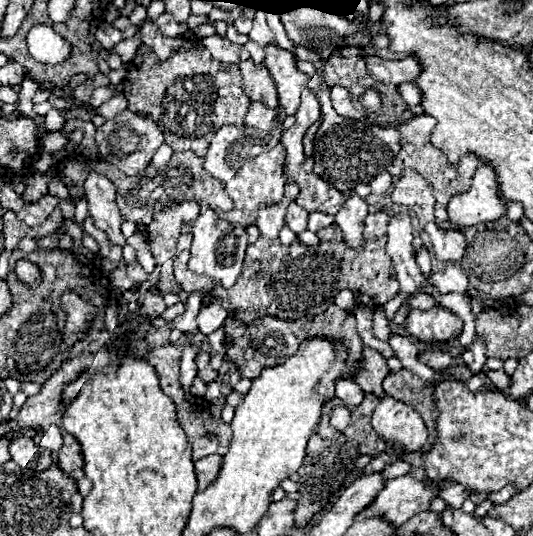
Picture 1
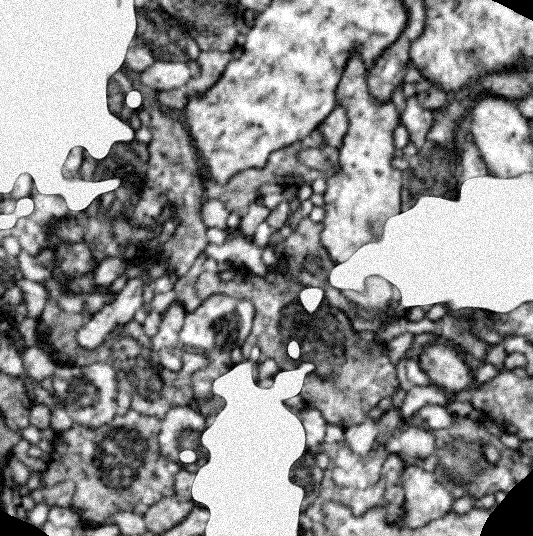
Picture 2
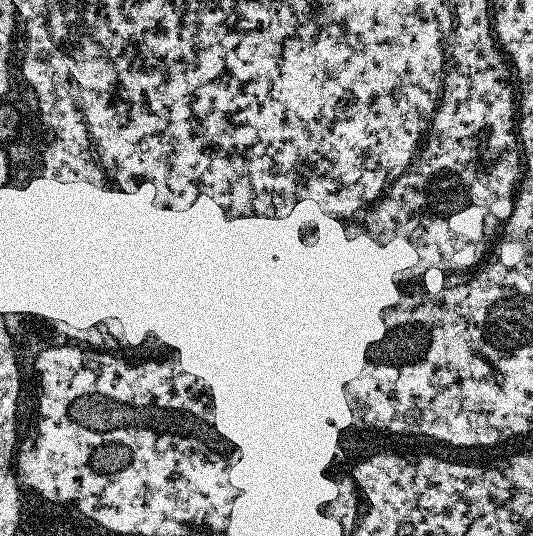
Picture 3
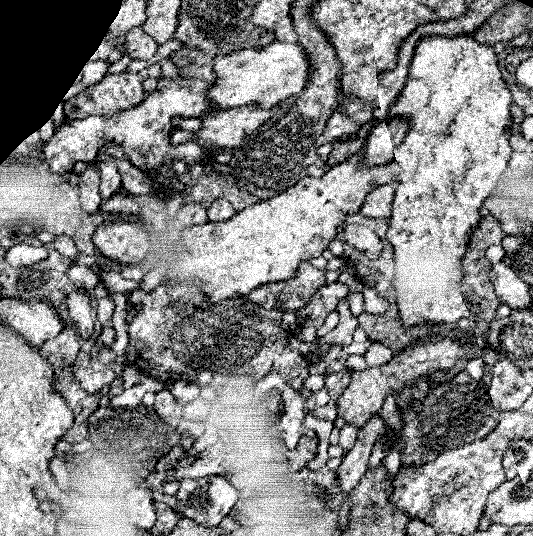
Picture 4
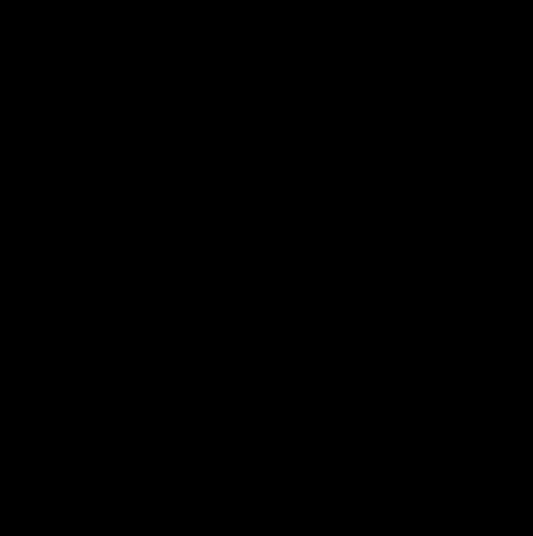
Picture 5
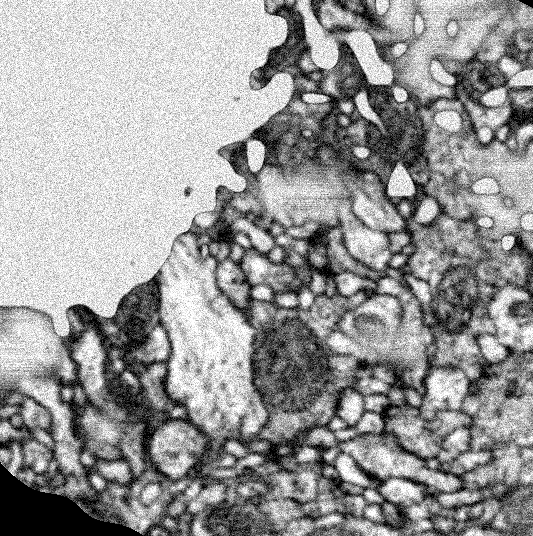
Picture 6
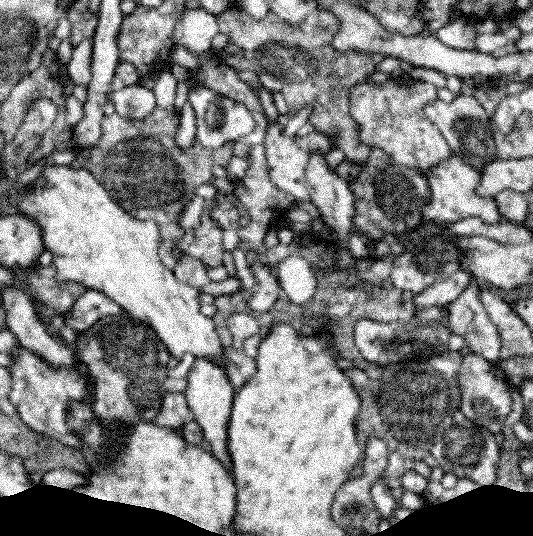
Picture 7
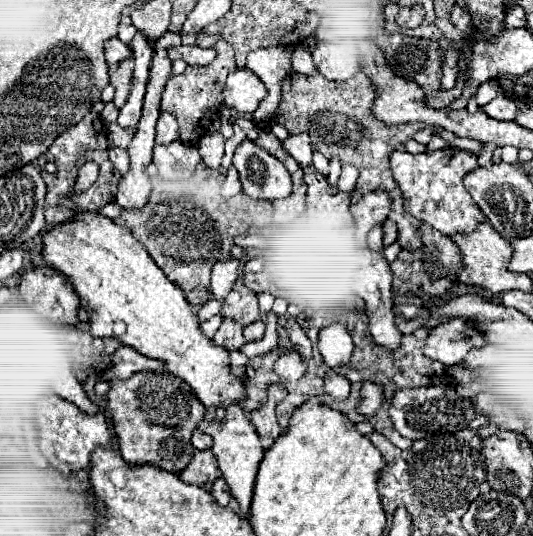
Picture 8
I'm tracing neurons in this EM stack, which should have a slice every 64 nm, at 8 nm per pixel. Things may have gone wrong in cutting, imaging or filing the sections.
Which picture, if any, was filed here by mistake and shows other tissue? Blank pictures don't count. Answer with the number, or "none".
3

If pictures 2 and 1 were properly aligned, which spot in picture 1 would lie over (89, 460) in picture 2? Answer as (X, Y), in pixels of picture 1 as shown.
(167, 85)

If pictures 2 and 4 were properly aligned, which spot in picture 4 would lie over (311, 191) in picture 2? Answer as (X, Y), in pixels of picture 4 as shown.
(341, 259)

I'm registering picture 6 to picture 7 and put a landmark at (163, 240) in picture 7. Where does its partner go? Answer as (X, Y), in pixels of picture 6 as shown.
(242, 318)

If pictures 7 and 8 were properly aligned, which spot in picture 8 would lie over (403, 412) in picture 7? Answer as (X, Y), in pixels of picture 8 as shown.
(433, 482)

